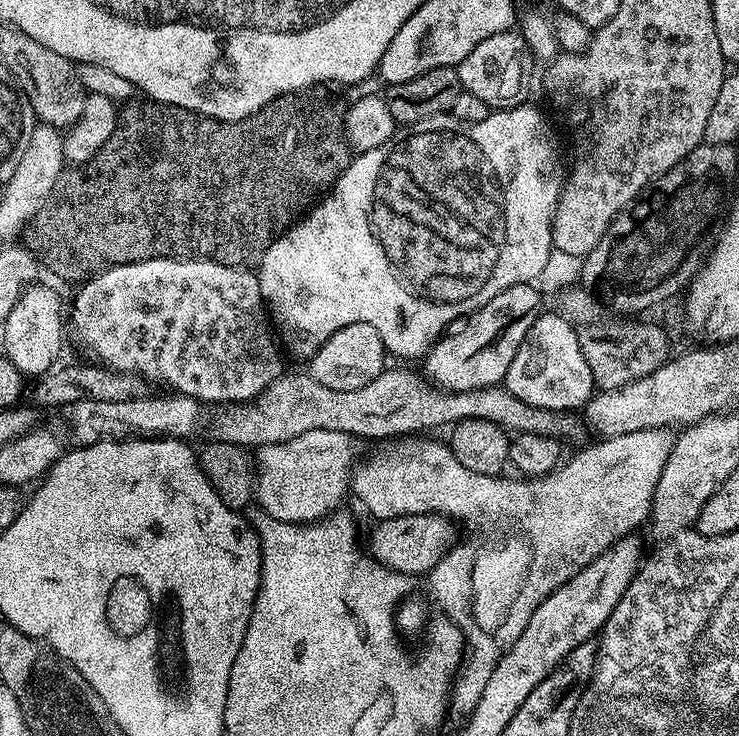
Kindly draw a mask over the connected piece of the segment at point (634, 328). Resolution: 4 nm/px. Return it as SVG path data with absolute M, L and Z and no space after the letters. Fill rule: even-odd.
M603 324L585 327L580 332L582 358L586 358L592 383L599 391L609 392L630 386L668 363L668 336L662 329L652 324Z

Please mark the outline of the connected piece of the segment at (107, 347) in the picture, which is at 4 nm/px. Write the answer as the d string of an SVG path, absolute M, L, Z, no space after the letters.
M156 257L144 259L142 262L112 265L103 272L89 277L79 288L81 289L77 292L72 304L71 329L73 326L79 342L97 356L95 359L99 363L111 371L138 375L152 384L155 382L164 384L170 387L167 389L179 395L193 397L204 404L207 402L222 402L221 404L250 402L285 373L282 356L284 352L268 317L266 301L261 294L259 275L249 269L226 267L209 260L174 260Z

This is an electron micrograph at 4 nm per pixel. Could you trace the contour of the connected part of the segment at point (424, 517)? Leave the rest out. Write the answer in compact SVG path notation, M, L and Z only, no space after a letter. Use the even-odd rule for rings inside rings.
M414 514L399 516L379 521L375 525L372 537L366 540L366 548L373 560L392 569L393 572L404 572L416 576L418 572L427 574L434 565L448 552L450 545L457 539L453 521L439 514Z

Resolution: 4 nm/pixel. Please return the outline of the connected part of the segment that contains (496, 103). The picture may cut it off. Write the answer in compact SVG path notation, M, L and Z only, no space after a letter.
M509 30L502 34L494 34L494 38L486 38L486 42L478 42L460 64L455 65L460 79L460 87L465 92L482 98L489 109L514 108L521 103L524 96L524 71L528 68L530 53L528 44L519 31Z

